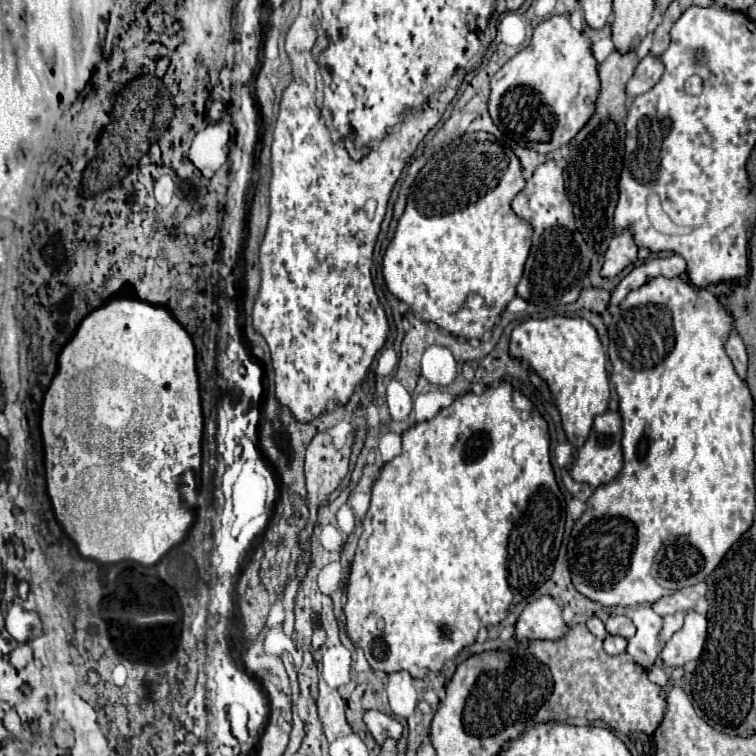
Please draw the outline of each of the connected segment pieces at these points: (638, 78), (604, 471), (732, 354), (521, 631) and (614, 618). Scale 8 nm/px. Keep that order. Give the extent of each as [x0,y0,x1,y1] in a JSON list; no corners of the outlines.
[[626,55,664,99],[572,411,622,487],[724,331,748,379],[514,597,568,643],[606,615,634,639]]

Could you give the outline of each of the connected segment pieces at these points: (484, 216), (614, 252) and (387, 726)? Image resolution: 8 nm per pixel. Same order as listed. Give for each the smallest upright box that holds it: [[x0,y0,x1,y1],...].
[[382,133,532,341],[600,231,638,277],[364,711,402,745]]

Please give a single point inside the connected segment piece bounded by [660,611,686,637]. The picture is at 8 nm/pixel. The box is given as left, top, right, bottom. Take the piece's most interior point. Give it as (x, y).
(671, 622)

